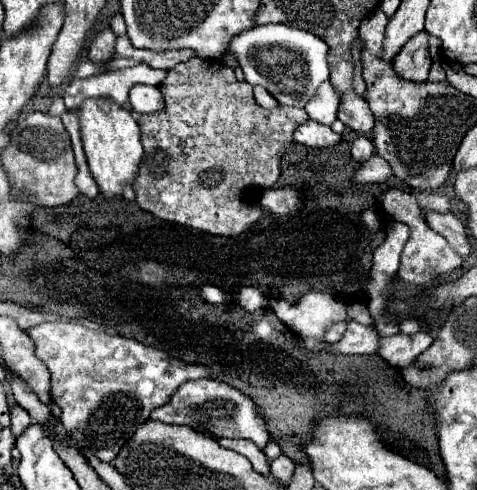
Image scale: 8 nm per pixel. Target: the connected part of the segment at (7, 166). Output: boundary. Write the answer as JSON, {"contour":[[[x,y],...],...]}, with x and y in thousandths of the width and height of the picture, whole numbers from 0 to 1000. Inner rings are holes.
{"contour":[[[63,229],[34,249],[34,318],[29,294],[17,294],[4,306],[4,339],[21,367],[25,408],[42,404],[80,420],[130,420],[151,412],[168,392],[155,376],[159,363],[159,331],[147,294],[147,278],[126,241]]]}

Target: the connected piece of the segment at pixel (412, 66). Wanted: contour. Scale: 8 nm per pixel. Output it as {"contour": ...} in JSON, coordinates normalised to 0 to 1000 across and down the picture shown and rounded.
{"contour":[[[893,61],[876,65],[847,90],[847,98],[826,118],[826,127],[822,127],[826,147],[843,163],[897,167],[897,143],[906,131],[906,118],[897,106],[897,73],[901,69]]]}

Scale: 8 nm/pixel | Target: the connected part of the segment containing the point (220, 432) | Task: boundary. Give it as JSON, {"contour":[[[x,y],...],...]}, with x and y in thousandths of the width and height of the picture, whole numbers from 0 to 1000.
{"contour":[[[398,776],[386,780],[356,812],[352,824],[327,833],[314,845],[319,857],[340,857],[348,865],[382,865],[407,878],[428,878],[453,894],[520,894],[541,914],[553,914],[566,898],[553,853],[545,849],[537,820],[524,808],[512,808],[503,796],[461,780],[461,776]]]}

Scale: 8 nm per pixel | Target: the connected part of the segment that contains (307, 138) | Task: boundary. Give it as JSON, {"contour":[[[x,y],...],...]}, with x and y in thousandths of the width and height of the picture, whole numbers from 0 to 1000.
{"contour":[[[642,245],[616,265],[616,286],[646,302],[688,302],[713,290],[713,273],[696,269],[692,257]]]}

